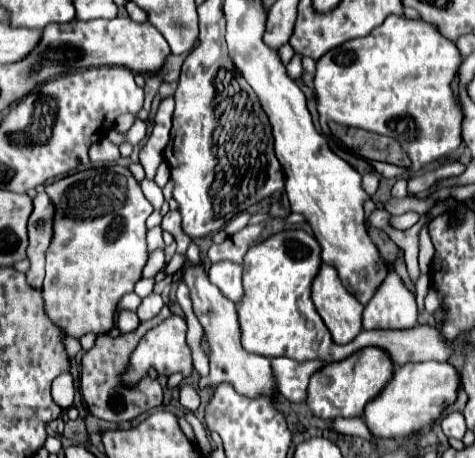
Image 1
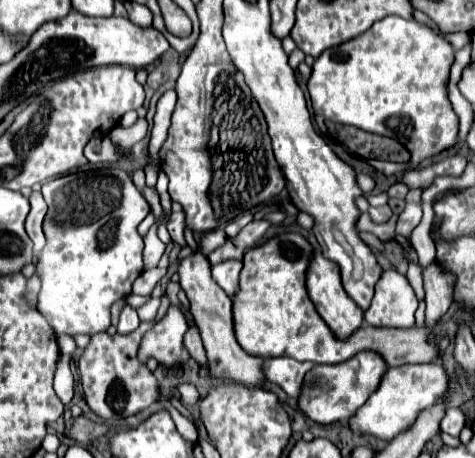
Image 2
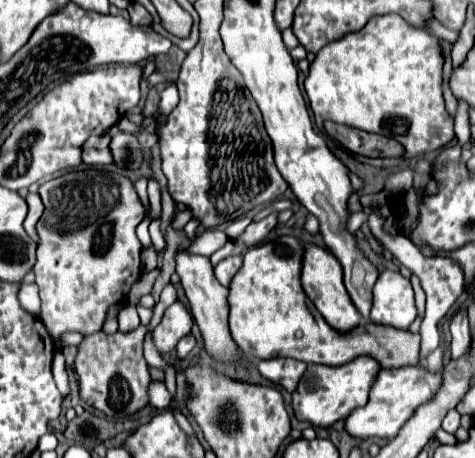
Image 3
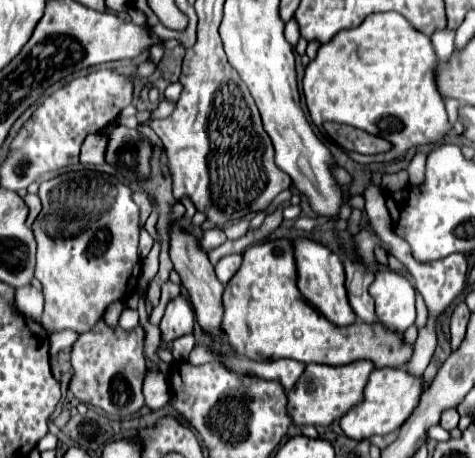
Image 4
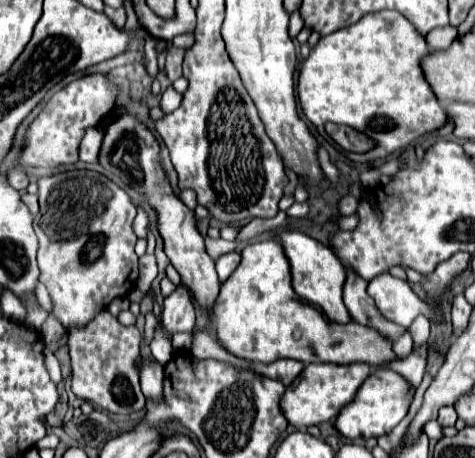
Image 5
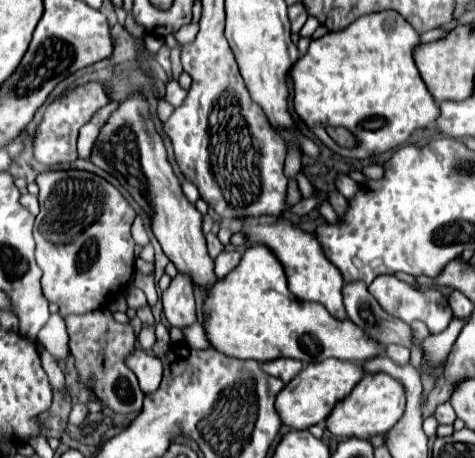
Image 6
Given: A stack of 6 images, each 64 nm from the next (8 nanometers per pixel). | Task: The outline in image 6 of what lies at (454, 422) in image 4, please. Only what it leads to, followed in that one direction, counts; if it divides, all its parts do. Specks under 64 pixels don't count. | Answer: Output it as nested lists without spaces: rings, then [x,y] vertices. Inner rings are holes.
[[[444,402],[444,404],[436,406],[434,418],[438,420],[438,424],[452,424],[456,420],[456,414],[452,412],[452,406],[448,402]]]

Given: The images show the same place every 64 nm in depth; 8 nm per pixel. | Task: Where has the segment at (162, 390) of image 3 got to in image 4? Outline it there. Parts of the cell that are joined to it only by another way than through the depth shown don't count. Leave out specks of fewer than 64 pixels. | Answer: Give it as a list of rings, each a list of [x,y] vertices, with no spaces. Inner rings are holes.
[[[148,370],[146,372],[142,392],[144,392],[144,398],[146,398],[146,406],[152,408],[152,410],[160,410],[170,402],[168,384],[166,384],[166,378],[160,370]]]

